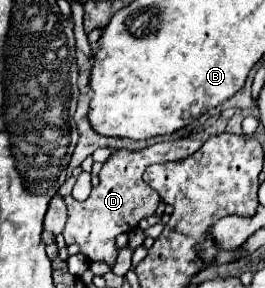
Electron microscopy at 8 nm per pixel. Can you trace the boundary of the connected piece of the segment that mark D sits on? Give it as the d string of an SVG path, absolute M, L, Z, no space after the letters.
M175 139L175 141L167 141L167 143L155 143L141 151L129 151L129 149L115 151L113 157L107 163L103 163L103 169L99 173L101 181L97 187L93 187L91 195L85 201L77 201L71 195L65 197L69 219L63 229L63 237L65 237L67 245L77 243L81 253L87 259L105 261L109 267L115 267L115 257L117 257L115 237L135 229L143 217L153 215L161 201L157 191L153 191L143 181L145 169L153 163L171 163L171 161L189 157L199 147L201 147L199 141Z

